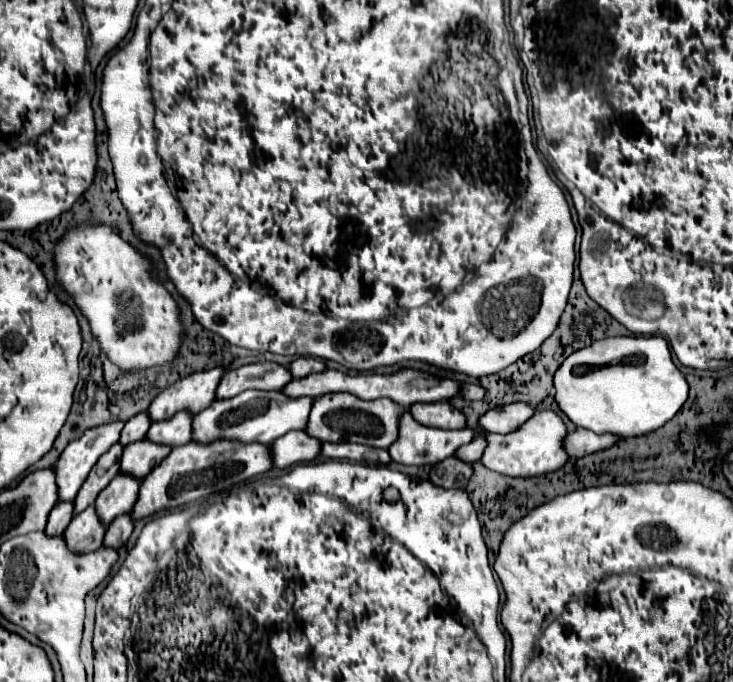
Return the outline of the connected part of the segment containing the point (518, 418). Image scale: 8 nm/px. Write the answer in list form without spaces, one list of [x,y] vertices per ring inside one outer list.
[[[510,403],[506,407],[496,407],[494,411],[488,411],[480,419],[480,427],[490,433],[510,433],[524,425],[536,409],[530,403]]]

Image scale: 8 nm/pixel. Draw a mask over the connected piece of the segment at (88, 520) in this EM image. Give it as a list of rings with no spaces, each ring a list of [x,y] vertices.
[[[94,505],[84,509],[80,515],[76,515],[70,525],[64,531],[66,541],[70,543],[72,551],[78,553],[90,553],[98,547],[102,547],[104,535],[106,535],[106,525],[100,521]]]

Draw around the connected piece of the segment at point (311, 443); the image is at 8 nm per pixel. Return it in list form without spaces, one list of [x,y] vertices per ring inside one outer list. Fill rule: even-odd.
[[[290,431],[272,443],[274,467],[286,469],[292,463],[314,461],[322,451],[322,441],[306,435],[306,431]]]

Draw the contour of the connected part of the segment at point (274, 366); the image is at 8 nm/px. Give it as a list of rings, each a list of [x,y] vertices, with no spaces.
[[[250,363],[228,371],[220,385],[216,399],[230,399],[246,389],[284,389],[292,381],[290,371],[278,363]]]

